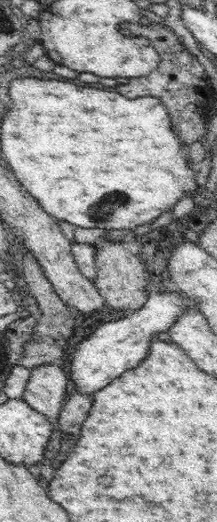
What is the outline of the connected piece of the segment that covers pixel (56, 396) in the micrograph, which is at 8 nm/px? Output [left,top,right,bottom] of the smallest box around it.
[22,364,67,426]

